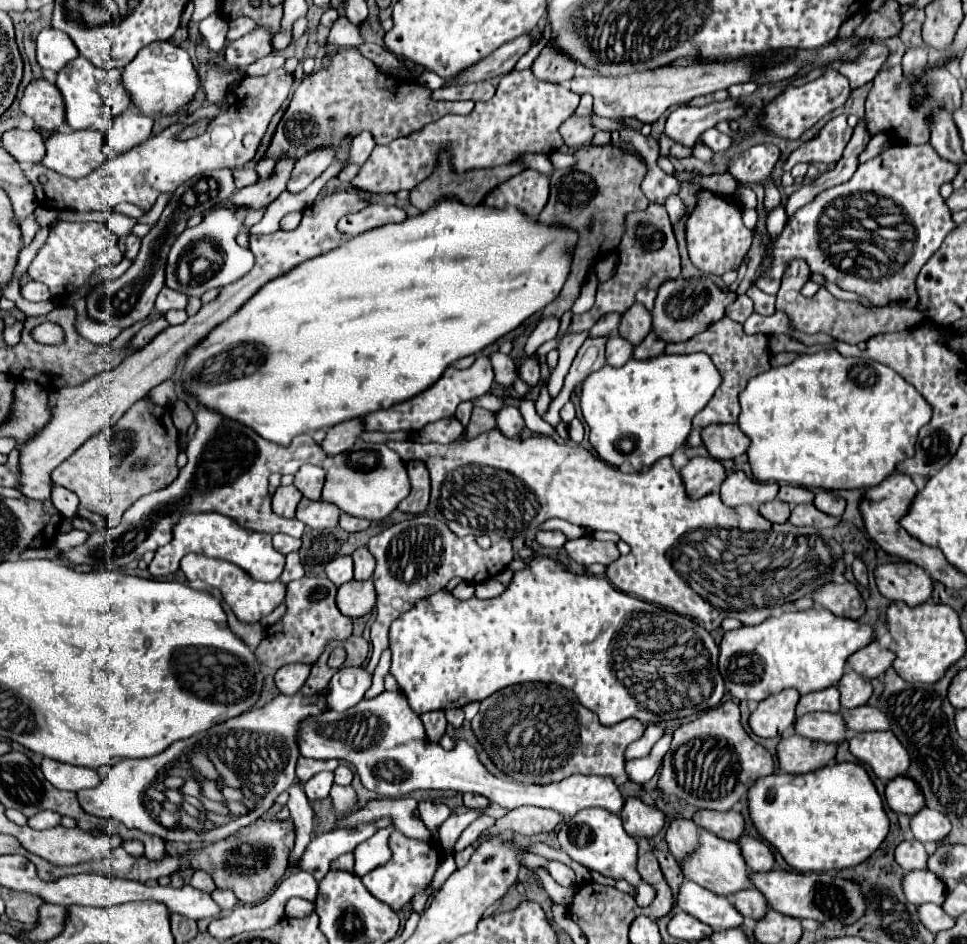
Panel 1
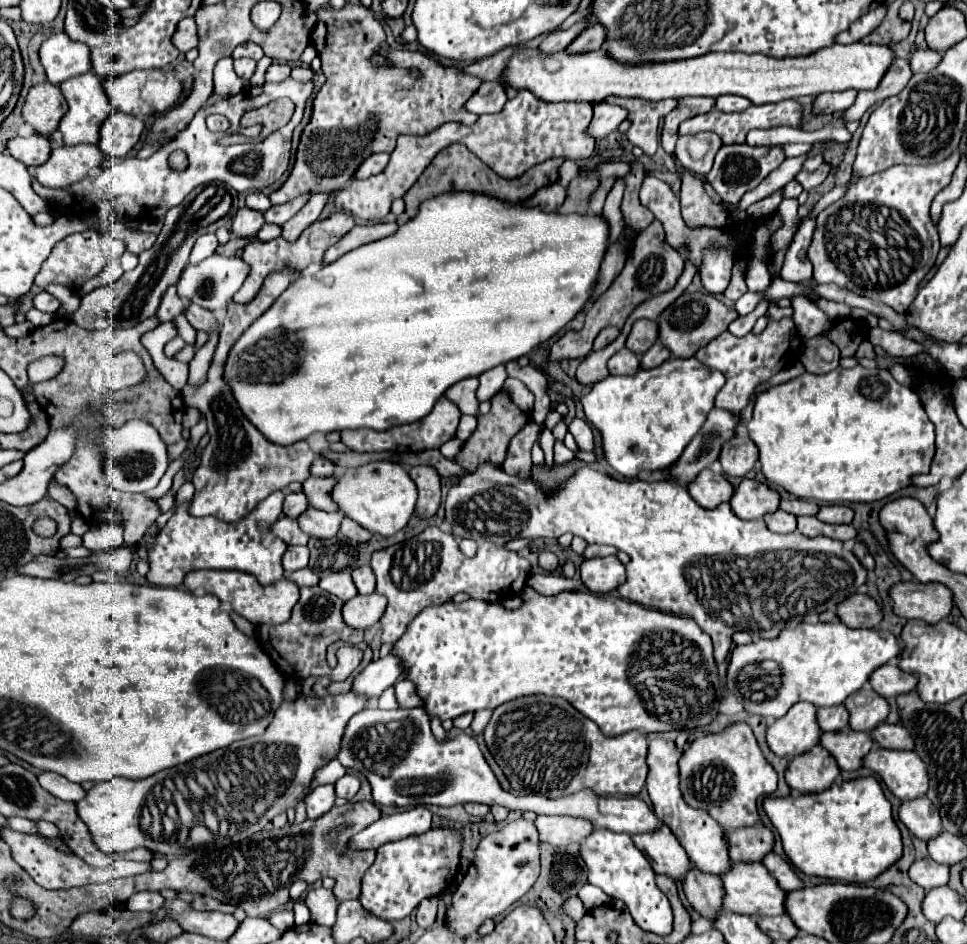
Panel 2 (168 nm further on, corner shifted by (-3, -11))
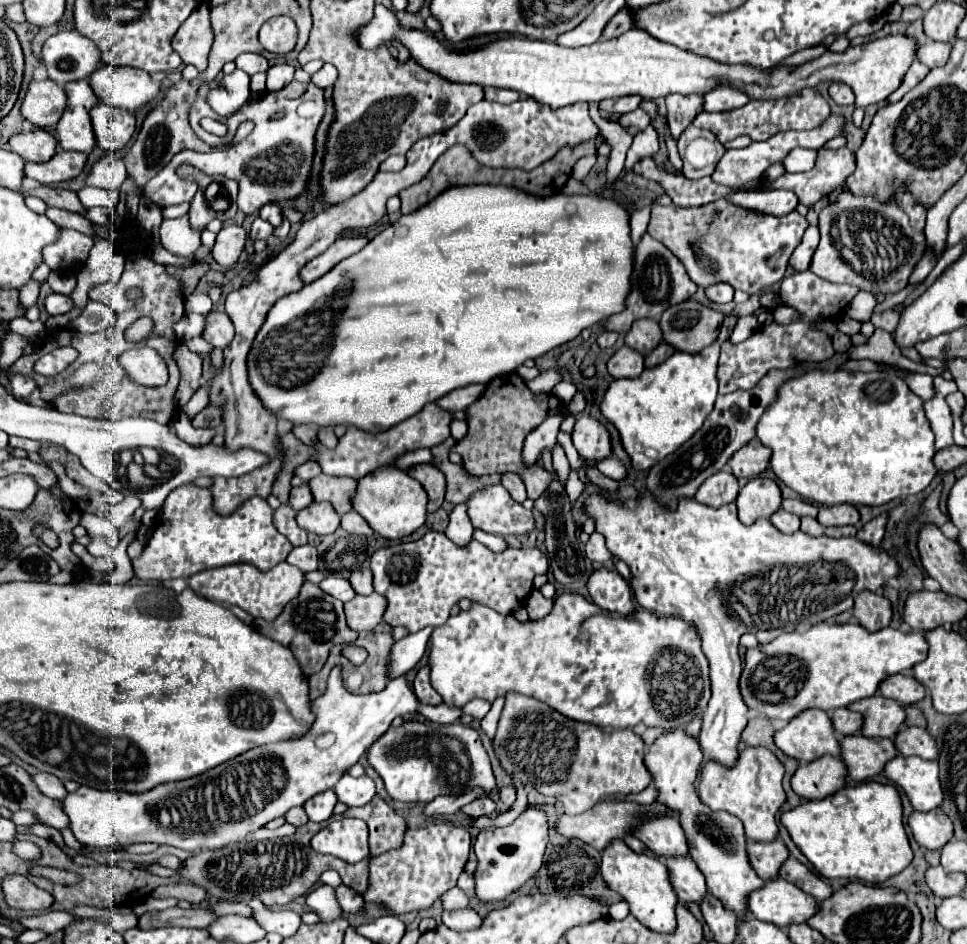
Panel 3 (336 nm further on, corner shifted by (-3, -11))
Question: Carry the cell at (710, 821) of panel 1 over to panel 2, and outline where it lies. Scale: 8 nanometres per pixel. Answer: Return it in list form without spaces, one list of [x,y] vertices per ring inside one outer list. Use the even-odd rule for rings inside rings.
[[[762,824],[744,830],[730,830],[726,832],[726,838],[734,862],[762,862],[774,848],[774,834]]]

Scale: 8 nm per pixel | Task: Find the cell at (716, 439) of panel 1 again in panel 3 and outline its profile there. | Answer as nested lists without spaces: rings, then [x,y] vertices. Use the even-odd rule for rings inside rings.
[[[754,438],[746,446],[742,446],[736,454],[732,454],[732,458],[728,460],[728,468],[736,478],[754,478],[768,468],[770,454],[772,450],[762,446],[760,440]]]

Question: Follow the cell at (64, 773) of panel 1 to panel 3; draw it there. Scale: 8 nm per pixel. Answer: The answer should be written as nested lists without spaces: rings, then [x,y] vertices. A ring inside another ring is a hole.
[[[38,772],[34,776],[34,782],[38,784],[38,788],[40,788],[42,794],[46,794],[46,796],[50,796],[54,800],[64,800],[68,796],[64,784],[56,776],[52,776],[48,772]]]

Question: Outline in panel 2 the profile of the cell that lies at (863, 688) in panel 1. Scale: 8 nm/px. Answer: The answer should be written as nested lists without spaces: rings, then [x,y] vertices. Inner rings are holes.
[[[870,684],[852,694],[852,698],[846,698],[844,706],[850,712],[850,728],[856,732],[872,732],[876,726],[886,722],[890,712],[888,702],[876,694]]]

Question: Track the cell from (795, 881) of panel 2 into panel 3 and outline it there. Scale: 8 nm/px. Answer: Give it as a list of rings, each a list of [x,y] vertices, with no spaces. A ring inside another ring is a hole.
[[[788,858],[782,868],[780,868],[780,878],[792,882],[796,888],[804,890],[806,894],[812,894],[818,902],[828,898],[832,894],[830,884],[826,884],[820,876],[816,876],[810,868],[806,868],[804,864],[800,864],[796,858]]]

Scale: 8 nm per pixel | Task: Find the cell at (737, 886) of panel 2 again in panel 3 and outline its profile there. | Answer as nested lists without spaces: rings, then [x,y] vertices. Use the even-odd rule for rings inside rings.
[[[782,878],[766,880],[764,886],[748,894],[746,910],[754,918],[770,922],[778,928],[806,922],[816,912],[816,900]]]

